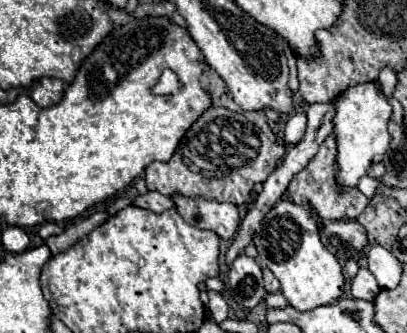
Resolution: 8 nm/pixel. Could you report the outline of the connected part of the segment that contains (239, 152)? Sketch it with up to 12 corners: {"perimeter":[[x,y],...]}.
{"perimeter":[[207,108],[149,190],[247,204],[285,156],[243,114]]}

